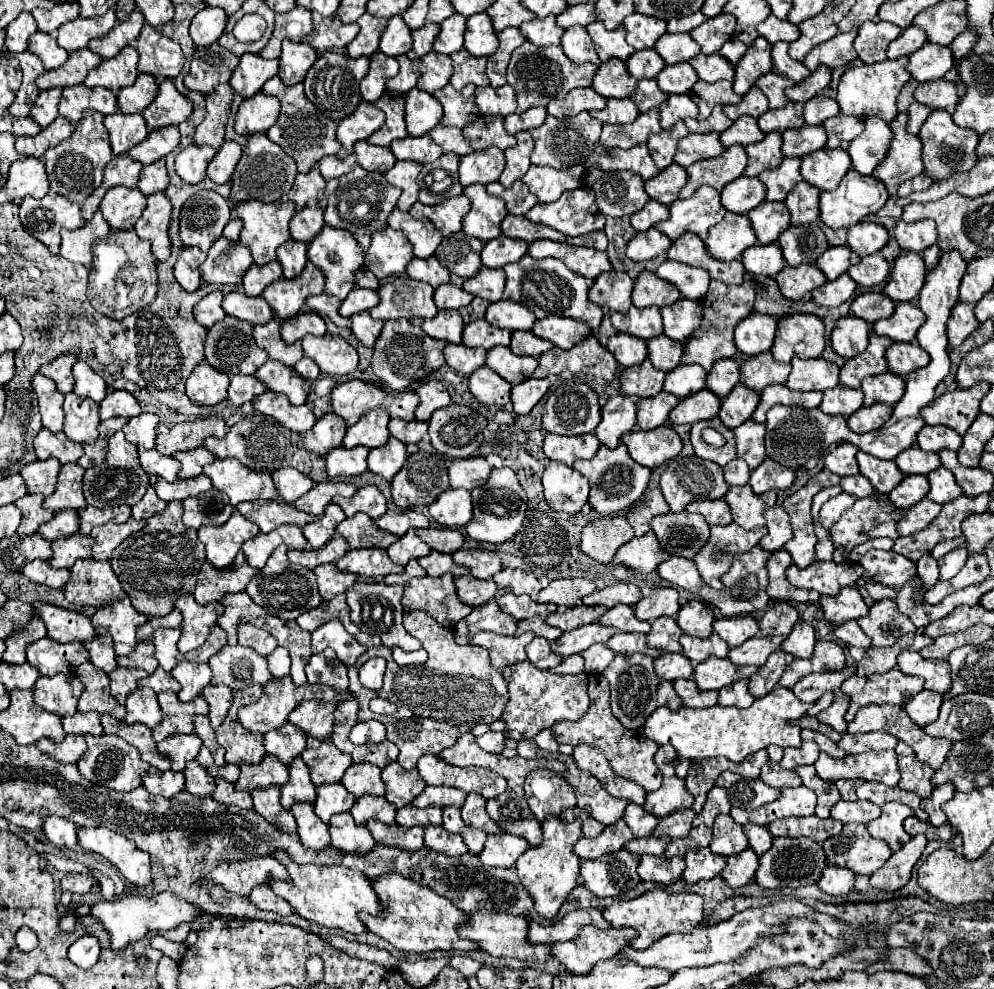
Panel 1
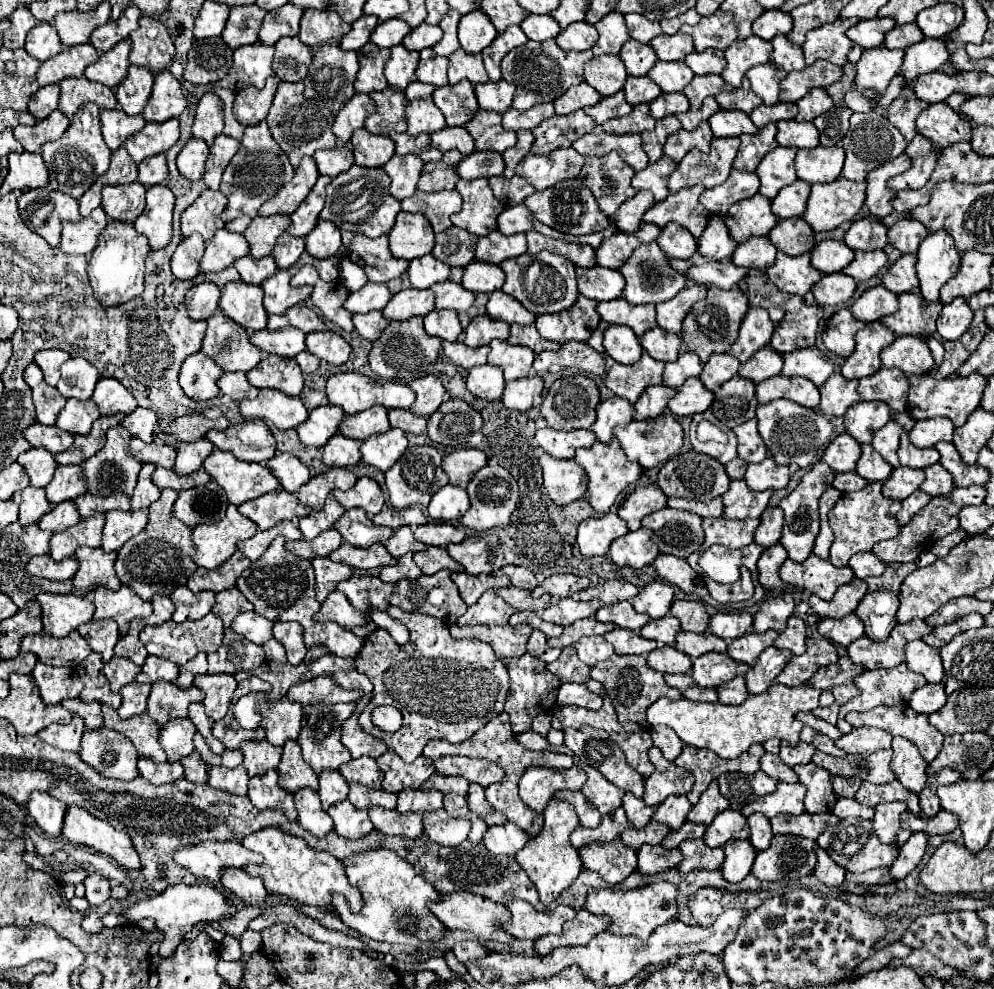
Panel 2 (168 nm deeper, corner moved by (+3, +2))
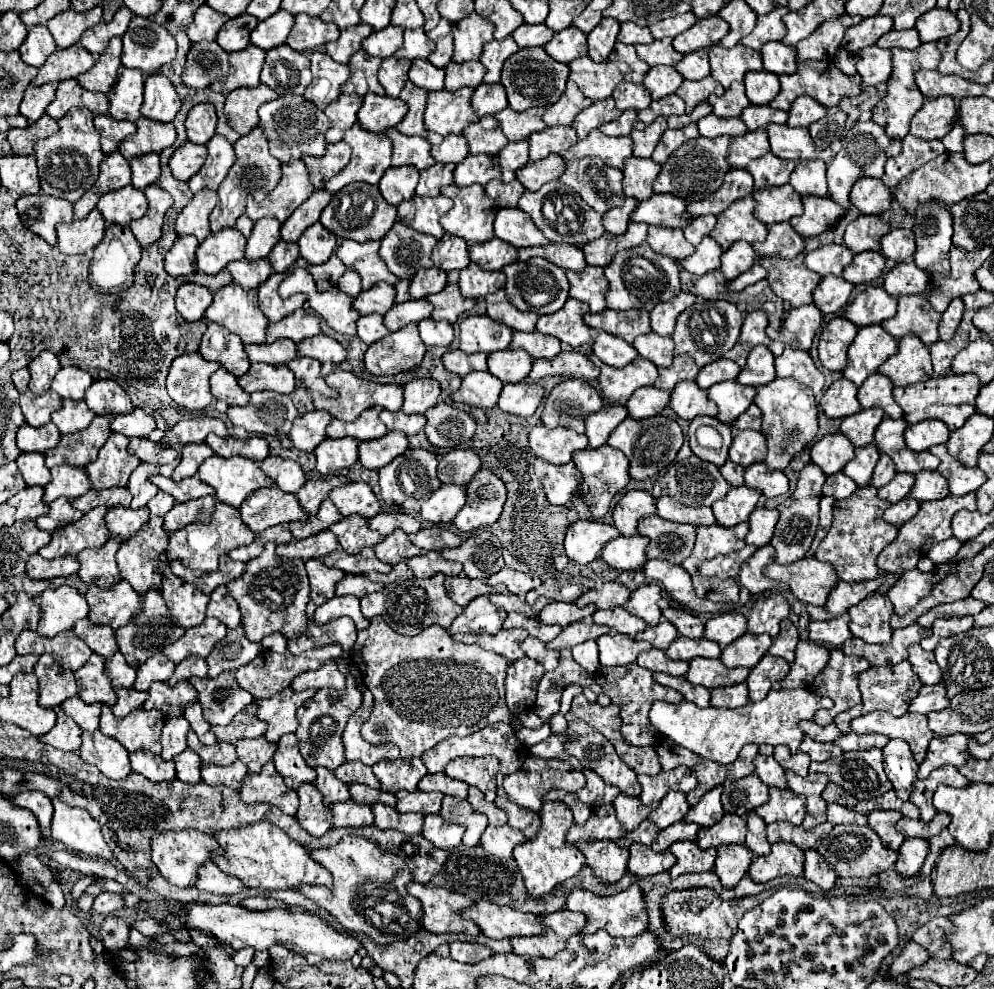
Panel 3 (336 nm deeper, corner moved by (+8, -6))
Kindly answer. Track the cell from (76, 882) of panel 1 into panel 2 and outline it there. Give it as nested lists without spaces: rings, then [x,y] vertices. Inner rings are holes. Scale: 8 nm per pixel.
[[[89,874],[89,876],[83,880],[83,886],[85,886],[85,898],[89,900],[91,906],[103,904],[103,902],[109,898],[111,884],[109,884],[109,880],[103,878],[101,874]]]

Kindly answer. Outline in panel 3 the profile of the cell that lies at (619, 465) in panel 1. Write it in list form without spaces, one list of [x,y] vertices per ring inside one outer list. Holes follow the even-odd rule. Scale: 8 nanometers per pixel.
[[[604,444],[600,448],[584,448],[584,450],[578,450],[574,456],[572,456],[576,468],[580,470],[584,482],[580,486],[580,496],[590,504],[590,510],[592,510],[592,516],[594,518],[602,518],[606,512],[608,512],[608,506],[610,506],[610,500],[614,494],[618,494],[628,482],[630,482],[630,474],[628,474],[628,462],[626,462],[626,456]]]

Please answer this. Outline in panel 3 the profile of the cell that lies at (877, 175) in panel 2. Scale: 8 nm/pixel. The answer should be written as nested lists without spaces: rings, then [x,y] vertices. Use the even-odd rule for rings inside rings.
[[[860,178],[852,186],[850,202],[862,214],[882,214],[892,204],[892,190],[878,178]]]

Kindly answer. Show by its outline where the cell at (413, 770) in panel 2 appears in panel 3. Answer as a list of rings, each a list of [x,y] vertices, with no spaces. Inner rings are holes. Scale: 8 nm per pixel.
[[[420,758],[386,760],[386,762],[378,762],[372,770],[374,770],[376,778],[380,780],[382,790],[386,790],[386,792],[416,790],[420,778],[428,772]]]

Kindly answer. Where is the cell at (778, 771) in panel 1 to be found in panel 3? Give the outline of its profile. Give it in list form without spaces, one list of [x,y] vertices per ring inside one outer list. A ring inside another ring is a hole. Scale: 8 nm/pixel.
[[[758,754],[754,758],[754,766],[756,766],[756,774],[760,776],[760,780],[766,786],[774,786],[774,788],[786,788],[786,776],[782,766],[772,758],[772,756],[762,756]]]

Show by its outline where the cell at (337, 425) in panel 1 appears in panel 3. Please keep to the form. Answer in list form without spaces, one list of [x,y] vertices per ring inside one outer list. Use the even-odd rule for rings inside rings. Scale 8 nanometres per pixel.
[[[314,410],[298,416],[294,420],[294,426],[290,430],[290,438],[298,450],[312,452],[324,438],[326,438],[326,426],[332,420],[330,414]]]

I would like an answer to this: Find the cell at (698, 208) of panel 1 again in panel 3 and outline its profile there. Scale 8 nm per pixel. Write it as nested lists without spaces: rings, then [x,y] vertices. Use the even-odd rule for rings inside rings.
[[[652,194],[650,200],[644,200],[634,208],[630,220],[666,228],[686,228],[690,224],[686,200],[674,198],[670,194]]]

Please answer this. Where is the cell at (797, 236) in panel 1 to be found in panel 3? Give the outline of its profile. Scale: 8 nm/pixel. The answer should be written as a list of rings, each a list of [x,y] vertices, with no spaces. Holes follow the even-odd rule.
[[[778,222],[778,224],[770,224],[766,240],[754,242],[752,248],[758,258],[766,258],[766,256],[794,258],[804,250],[804,238],[788,222]]]

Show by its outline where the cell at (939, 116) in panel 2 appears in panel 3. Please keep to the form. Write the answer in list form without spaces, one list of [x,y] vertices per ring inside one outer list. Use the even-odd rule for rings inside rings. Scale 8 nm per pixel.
[[[952,96],[924,98],[922,108],[910,120],[910,134],[926,140],[940,140],[952,130],[956,114],[956,100]]]

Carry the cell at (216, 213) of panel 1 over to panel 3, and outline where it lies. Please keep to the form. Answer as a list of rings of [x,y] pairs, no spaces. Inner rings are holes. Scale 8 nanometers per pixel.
[[[200,190],[198,194],[194,194],[192,202],[176,218],[178,236],[194,234],[198,242],[206,240],[206,236],[210,234],[208,216],[216,204],[218,204],[218,196],[214,190]]]

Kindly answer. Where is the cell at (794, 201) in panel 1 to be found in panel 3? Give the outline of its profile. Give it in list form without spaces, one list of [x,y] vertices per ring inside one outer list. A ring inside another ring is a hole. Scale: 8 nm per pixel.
[[[790,184],[754,190],[752,198],[756,202],[754,216],[764,224],[790,220],[802,212],[802,196]]]

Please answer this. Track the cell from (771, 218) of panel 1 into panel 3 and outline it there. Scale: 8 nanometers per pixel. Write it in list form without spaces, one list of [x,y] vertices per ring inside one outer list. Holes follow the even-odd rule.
[[[746,196],[738,202],[732,202],[730,208],[726,208],[718,216],[716,228],[710,232],[710,238],[722,246],[722,250],[728,250],[734,242],[746,240],[750,244],[760,242],[766,238],[768,228],[760,220],[752,216],[754,200],[752,196]]]

